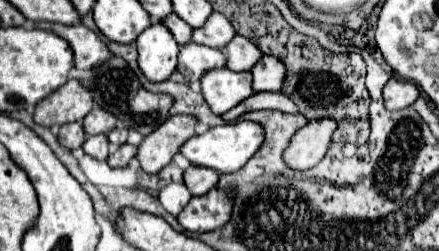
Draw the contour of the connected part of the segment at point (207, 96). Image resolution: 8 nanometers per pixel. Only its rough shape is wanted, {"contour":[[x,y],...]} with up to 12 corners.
{"contour":[[214,68],[200,80],[214,114],[252,94],[250,72]]}

